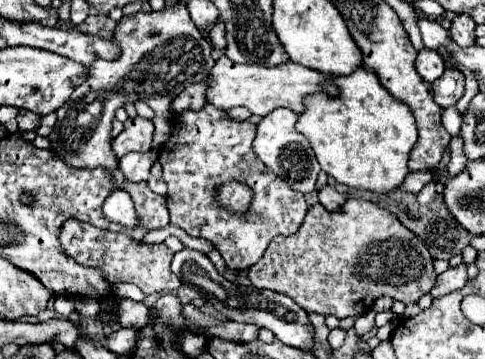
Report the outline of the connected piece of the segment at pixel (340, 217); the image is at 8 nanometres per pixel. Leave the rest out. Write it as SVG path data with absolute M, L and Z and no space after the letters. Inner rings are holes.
M347 198L345 204L341 206L341 210L337 210L337 212L329 212L329 210L325 210L321 204L311 206L309 212L307 212L307 216L305 216L305 220L303 220L303 224L301 224L301 228L299 228L293 236L277 236L277 238L273 238L273 240L269 242L269 246L267 246L263 258L261 258L255 266L249 268L249 280L251 280L251 284L253 284L255 288L269 288L269 290L275 290L275 292L283 292L283 294L287 294L289 298L293 298L307 314L317 312L317 314L327 316L327 318L325 318L325 324L327 324L331 330L333 330L333 328L339 328L339 318L365 314L365 312L371 308L371 304L373 304L377 298L381 298L381 296L391 296L393 300L399 300L399 302L403 302L403 304L415 304L423 294L431 292L431 288L435 286L435 278L437 278L437 276L435 276L435 272L433 272L433 258L431 258L427 246L425 246L415 234L411 234L393 214L389 214L387 210L375 206L373 202L355 200L355 198Z

